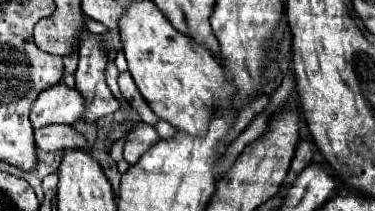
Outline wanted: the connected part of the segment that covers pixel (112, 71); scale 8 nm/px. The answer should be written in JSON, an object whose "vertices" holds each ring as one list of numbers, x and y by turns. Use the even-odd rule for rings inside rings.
{"vertices":[[108,62,108,68,106,68,106,80,108,80,108,86,110,86,110,90,114,92,114,96,116,98,120,98,122,94,120,94,120,90,118,90,118,82,116,82,116,78,118,78,118,68,114,66,114,62]]}

